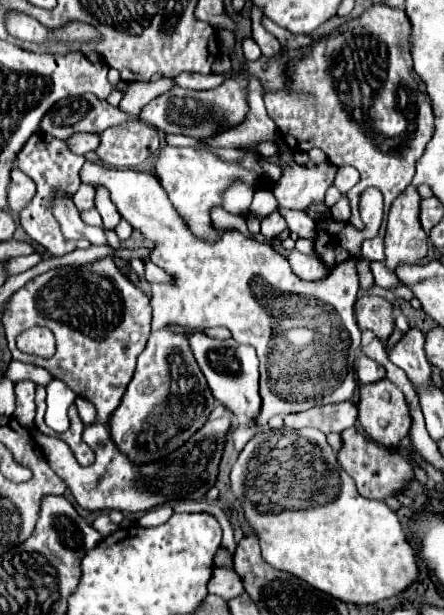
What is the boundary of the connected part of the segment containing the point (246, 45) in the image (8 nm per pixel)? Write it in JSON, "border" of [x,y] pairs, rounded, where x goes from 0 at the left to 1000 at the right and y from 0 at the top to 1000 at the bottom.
{"border":[[[565,60],[547,63],[543,73],[547,73],[547,86],[552,86],[556,99],[579,99],[588,93],[588,80],[583,80],[583,73]]]}

